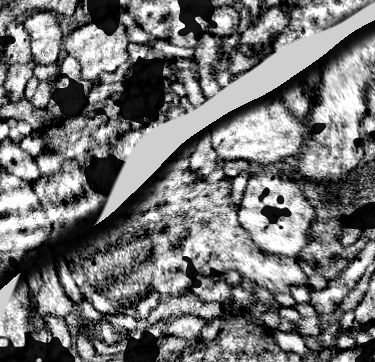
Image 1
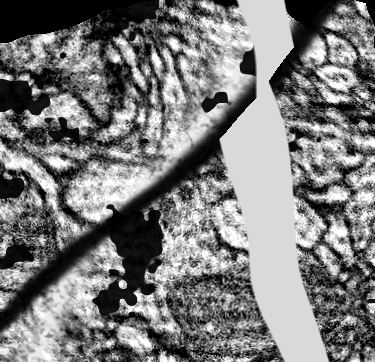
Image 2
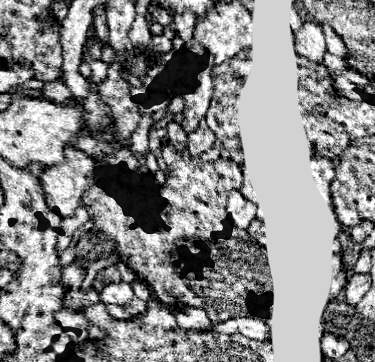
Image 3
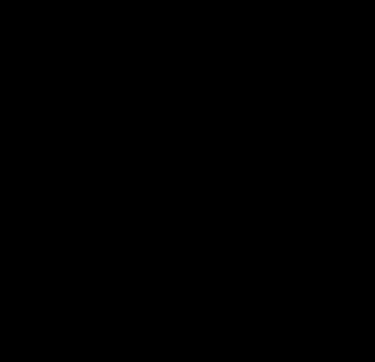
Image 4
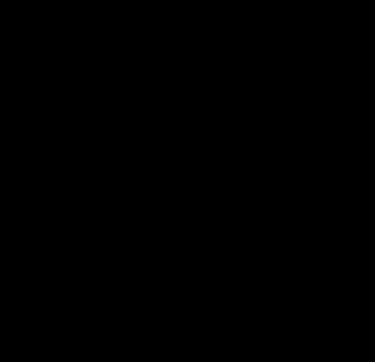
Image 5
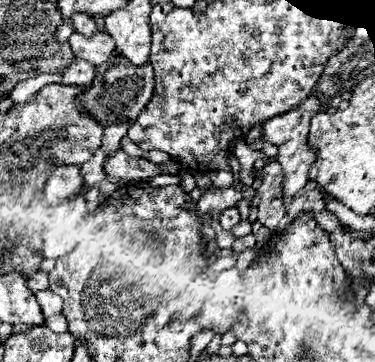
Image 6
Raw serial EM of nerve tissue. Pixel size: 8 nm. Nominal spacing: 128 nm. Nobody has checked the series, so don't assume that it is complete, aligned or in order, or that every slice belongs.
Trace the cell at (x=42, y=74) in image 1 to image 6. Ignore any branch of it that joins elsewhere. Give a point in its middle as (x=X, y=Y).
(x=88, y=0)

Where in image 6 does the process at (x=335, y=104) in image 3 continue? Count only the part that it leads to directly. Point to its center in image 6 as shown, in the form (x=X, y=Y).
(x=124, y=91)

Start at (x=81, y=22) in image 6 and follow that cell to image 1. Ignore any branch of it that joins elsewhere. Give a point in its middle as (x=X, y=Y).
(x=19, y=51)

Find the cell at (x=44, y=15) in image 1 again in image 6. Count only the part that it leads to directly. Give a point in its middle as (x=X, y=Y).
(x=98, y=50)

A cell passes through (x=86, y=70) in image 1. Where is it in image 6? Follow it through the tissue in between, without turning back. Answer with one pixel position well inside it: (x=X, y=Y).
(x=131, y=29)

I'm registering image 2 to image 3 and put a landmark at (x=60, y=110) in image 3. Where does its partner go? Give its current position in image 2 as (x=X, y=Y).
(x=110, y=172)

